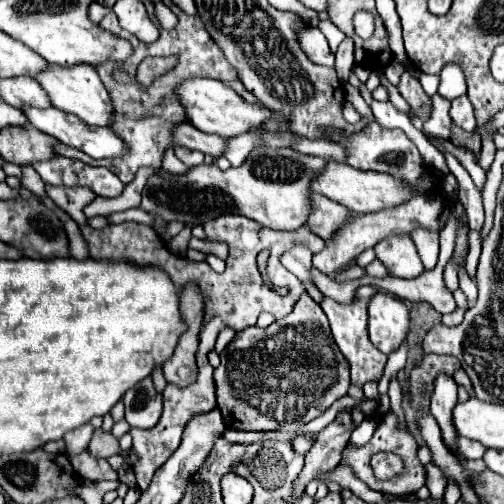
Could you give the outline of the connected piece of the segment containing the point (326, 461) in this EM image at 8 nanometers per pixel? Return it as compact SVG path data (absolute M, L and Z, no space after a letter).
M340 412L332 424L328 424L320 434L312 450L306 454L304 470L294 486L294 496L300 496L304 492L304 486L320 472L334 470L342 460L342 450L346 448L350 434L354 430L352 414Z

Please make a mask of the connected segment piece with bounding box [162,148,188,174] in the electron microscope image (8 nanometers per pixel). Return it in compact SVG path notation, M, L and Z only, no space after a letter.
M172 148L166 152L164 162L162 162L162 168L164 168L166 172L172 172L172 174L184 174L184 172L188 172L188 166L184 166L184 164L174 156L174 150L172 150Z

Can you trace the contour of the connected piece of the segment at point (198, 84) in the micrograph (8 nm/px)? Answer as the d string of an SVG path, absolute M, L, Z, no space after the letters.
M208 78L186 80L178 88L178 96L188 112L188 120L192 122L192 126L196 126L202 132L218 134L224 138L234 138L234 136L246 134L254 128L264 128L266 122L274 118L274 112L268 110L264 104L246 102L230 86L226 86L224 82L218 82L218 80L208 80Z

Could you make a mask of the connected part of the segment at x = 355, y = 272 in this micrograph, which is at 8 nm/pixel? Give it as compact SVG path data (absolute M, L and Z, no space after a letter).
M352 266L352 268L346 268L342 274L338 274L334 280L336 282L346 282L346 280L354 280L354 278L362 278L366 272L364 272L364 268L360 268L360 266Z

